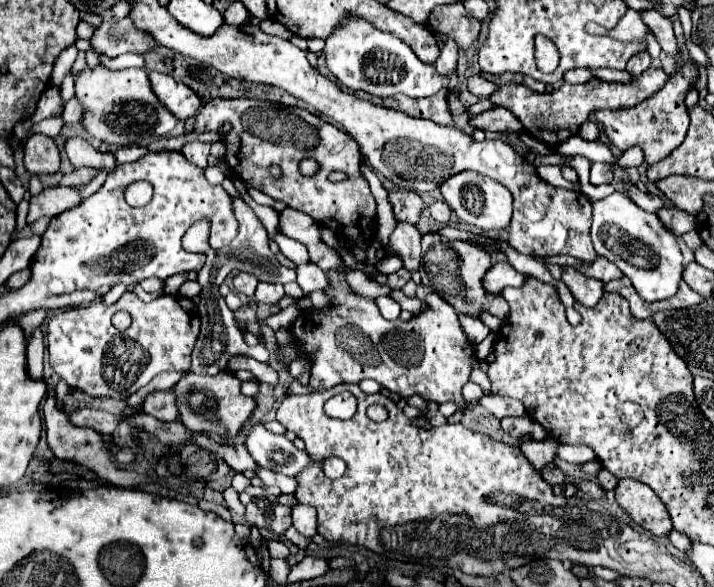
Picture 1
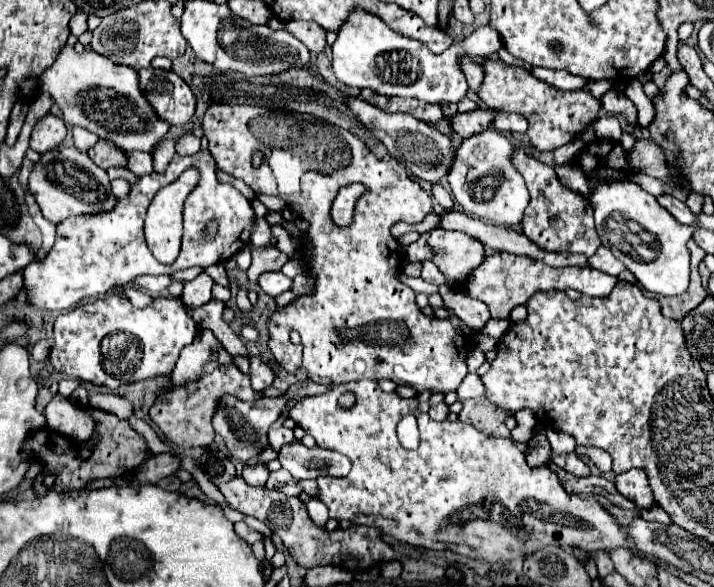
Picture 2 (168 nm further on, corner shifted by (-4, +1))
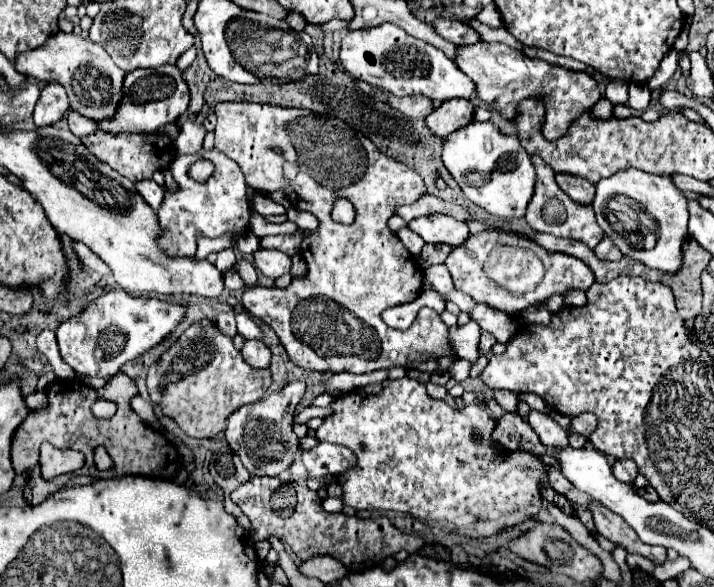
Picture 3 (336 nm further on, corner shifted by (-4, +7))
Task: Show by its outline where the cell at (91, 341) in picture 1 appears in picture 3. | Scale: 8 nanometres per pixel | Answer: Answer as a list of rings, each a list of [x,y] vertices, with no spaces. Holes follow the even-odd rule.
[[[112,290],[94,300],[80,316],[64,320],[58,326],[56,336],[62,360],[70,364],[76,374],[110,380],[124,362],[134,360],[166,338],[182,318],[182,306],[158,298],[132,296],[124,290]]]

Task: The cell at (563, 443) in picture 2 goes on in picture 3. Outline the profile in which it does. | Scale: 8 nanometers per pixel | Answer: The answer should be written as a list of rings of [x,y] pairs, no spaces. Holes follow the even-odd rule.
[[[592,412],[578,414],[578,416],[572,420],[572,430],[578,432],[578,434],[582,434],[582,436],[586,436],[586,438],[590,438],[590,434],[596,430],[596,426],[598,426],[598,418],[596,418],[596,414],[592,414]]]

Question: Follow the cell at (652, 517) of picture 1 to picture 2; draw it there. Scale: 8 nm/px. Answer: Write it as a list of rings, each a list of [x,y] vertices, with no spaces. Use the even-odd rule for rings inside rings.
[[[628,470],[620,476],[616,476],[614,484],[616,484],[616,490],[624,498],[632,500],[638,510],[650,510],[656,504],[644,470]]]

